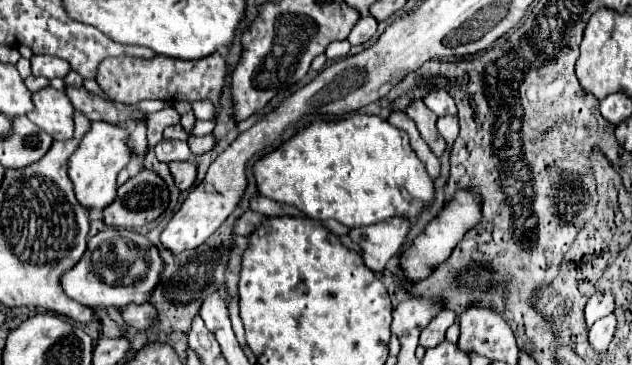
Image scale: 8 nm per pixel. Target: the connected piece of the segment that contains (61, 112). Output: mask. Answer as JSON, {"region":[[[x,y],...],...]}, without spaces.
{"region":[[[51,86],[33,92],[31,100],[35,108],[27,114],[27,118],[43,128],[55,140],[67,140],[73,132],[73,106],[67,96]]]}

